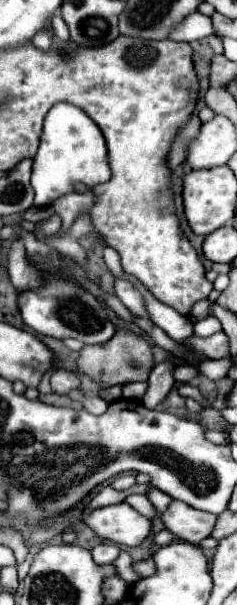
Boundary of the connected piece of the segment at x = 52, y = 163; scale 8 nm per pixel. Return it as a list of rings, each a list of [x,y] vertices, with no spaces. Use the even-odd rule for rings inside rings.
[[[57,103],[45,117],[39,151],[33,159],[31,185],[35,189],[35,207],[49,207],[61,195],[73,193],[77,183],[95,187],[109,181],[111,169],[107,161],[107,147],[97,123],[75,105]]]

